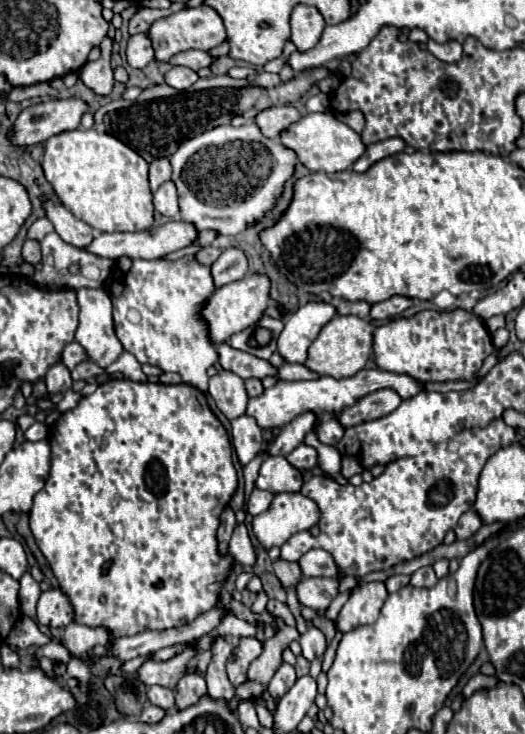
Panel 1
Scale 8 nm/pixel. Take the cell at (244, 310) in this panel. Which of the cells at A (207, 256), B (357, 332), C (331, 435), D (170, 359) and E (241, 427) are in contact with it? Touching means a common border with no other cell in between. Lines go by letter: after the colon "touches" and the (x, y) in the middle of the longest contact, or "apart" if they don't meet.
A: apart
B: apart
C: apart
D: touches (206, 320)
E: apart

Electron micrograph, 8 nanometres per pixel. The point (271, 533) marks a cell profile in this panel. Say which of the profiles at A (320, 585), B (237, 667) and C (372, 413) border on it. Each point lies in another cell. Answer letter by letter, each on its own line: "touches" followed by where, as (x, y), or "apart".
A: apart
B: apart
C: apart

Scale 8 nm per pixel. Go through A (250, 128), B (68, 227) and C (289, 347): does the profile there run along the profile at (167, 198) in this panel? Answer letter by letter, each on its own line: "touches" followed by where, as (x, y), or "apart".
A: touches (177, 197)
B: apart
C: apart

